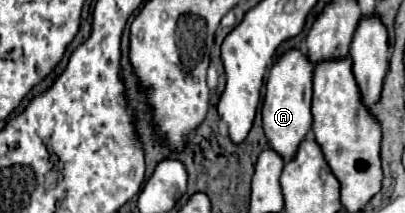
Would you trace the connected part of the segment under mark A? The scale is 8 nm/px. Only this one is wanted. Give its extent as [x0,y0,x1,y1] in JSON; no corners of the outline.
[263,49,315,161]

